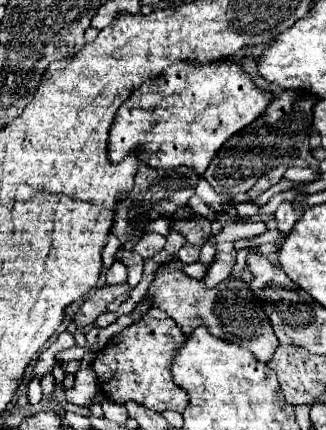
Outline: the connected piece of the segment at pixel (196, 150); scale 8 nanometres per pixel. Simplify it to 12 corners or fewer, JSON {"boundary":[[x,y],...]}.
{"boundary":[[240,62],[170,64],[116,112],[108,156],[204,174],[268,108]]}

